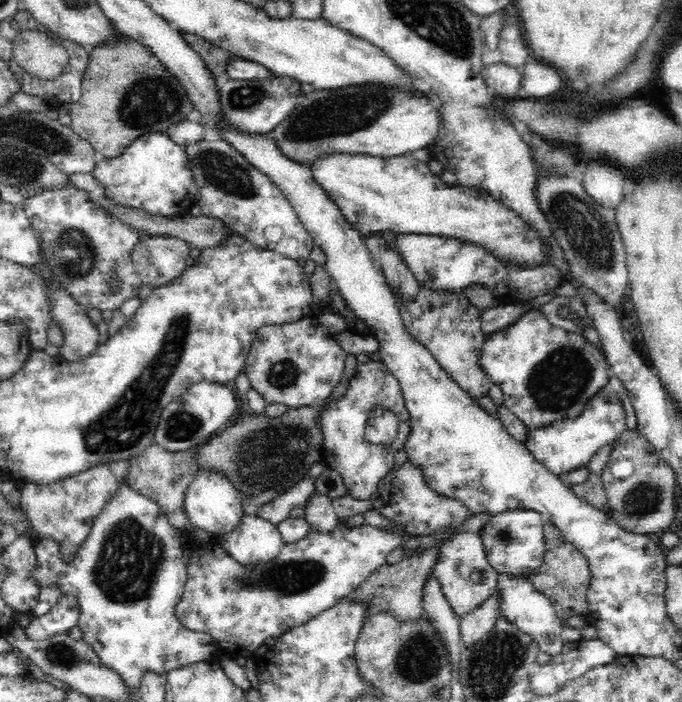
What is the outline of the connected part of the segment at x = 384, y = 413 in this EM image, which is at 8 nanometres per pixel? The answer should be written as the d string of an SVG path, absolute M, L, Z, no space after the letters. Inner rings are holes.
M374 406L369 413L363 440L374 445L388 446L397 438L398 424L400 421L396 413L382 406Z

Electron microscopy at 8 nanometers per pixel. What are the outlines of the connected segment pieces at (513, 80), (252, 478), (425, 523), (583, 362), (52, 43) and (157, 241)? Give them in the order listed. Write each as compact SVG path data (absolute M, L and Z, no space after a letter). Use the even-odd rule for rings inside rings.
M506 63L491 64L486 68L487 86L496 90L496 96L512 99L516 98L522 82L522 71Z
M347 354L345 363L344 379L338 383L327 399L314 406L289 408L286 414L278 417L252 414L238 419L235 423L232 422L222 430L220 436L216 434L210 437L204 446L199 445L194 450L197 469L222 471L234 483L234 487L240 489L244 499L256 496L264 490L277 488L286 492L293 487L308 474L312 464L322 461L323 436L315 418L322 412L324 406L331 403L330 400L345 392L346 384L354 374L358 362L354 354Z
M408 460L400 466L394 466L378 482L372 509L378 511L390 522L402 523L406 532L412 536L431 535L441 531L446 524L460 526L472 514L459 500L444 496L430 488L424 471Z
M531 309L510 326L486 337L480 355L480 365L490 377L490 382L501 388L504 405L529 430L548 426L558 420L581 416L594 394L608 384L610 370L604 349L594 347L580 332L568 332L552 325L539 309Z
M24 30L13 44L15 66L40 79L55 79L64 72L70 56L64 46L46 30Z
M146 235L132 249L131 260L144 284L149 284L152 288L161 287L189 268L186 260L191 257L190 248L190 243L178 237Z

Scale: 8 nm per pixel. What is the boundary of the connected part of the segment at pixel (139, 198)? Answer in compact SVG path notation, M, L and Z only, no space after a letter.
M165 132L140 136L121 156L110 159L100 157L92 175L104 185L104 196L117 206L140 208L154 215L188 215L200 199L185 148L175 144Z

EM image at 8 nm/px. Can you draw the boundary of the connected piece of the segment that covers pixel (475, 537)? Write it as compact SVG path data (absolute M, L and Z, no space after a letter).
M463 532L450 537L438 552L433 576L438 579L446 600L461 619L474 612L496 592L498 572L487 562L486 551L480 533Z

